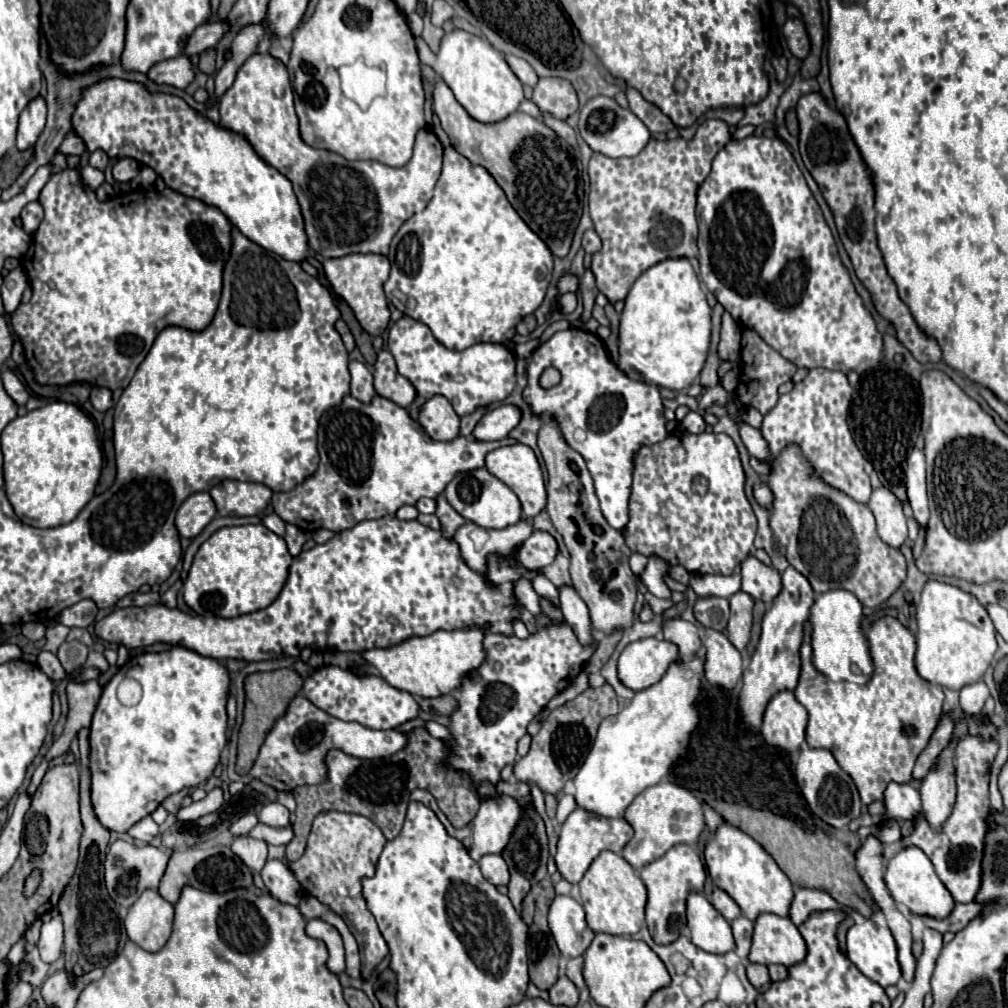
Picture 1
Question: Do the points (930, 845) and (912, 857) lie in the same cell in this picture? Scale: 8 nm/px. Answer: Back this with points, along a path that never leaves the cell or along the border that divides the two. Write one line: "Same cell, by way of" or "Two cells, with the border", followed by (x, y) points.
Two cells, with the border (903, 847), (916, 846), (916, 848), (920, 848), (928, 856), (930, 862), (934, 865), (938, 878), (950, 891), (952, 898), (957, 903)

